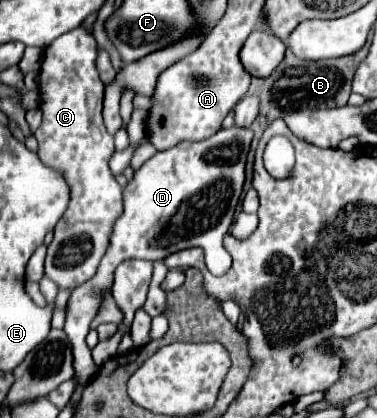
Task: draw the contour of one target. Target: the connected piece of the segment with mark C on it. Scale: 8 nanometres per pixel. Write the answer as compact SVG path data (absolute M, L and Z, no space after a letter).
M75 28L59 36L51 46L45 48L43 64L41 64L43 124L35 132L35 138L39 142L39 158L43 150L41 162L63 174L71 196L65 214L55 226L55 238L47 246L47 258L45 258L45 276L53 280L59 286L59 290L73 290L95 276L99 260L103 258L107 248L111 222L115 222L115 218L121 214L121 186L115 182L107 166L107 158L113 154L115 148L113 148L113 138L107 134L101 118L103 82L95 68L95 58L97 58L97 42L93 34L89 34L85 28Z

